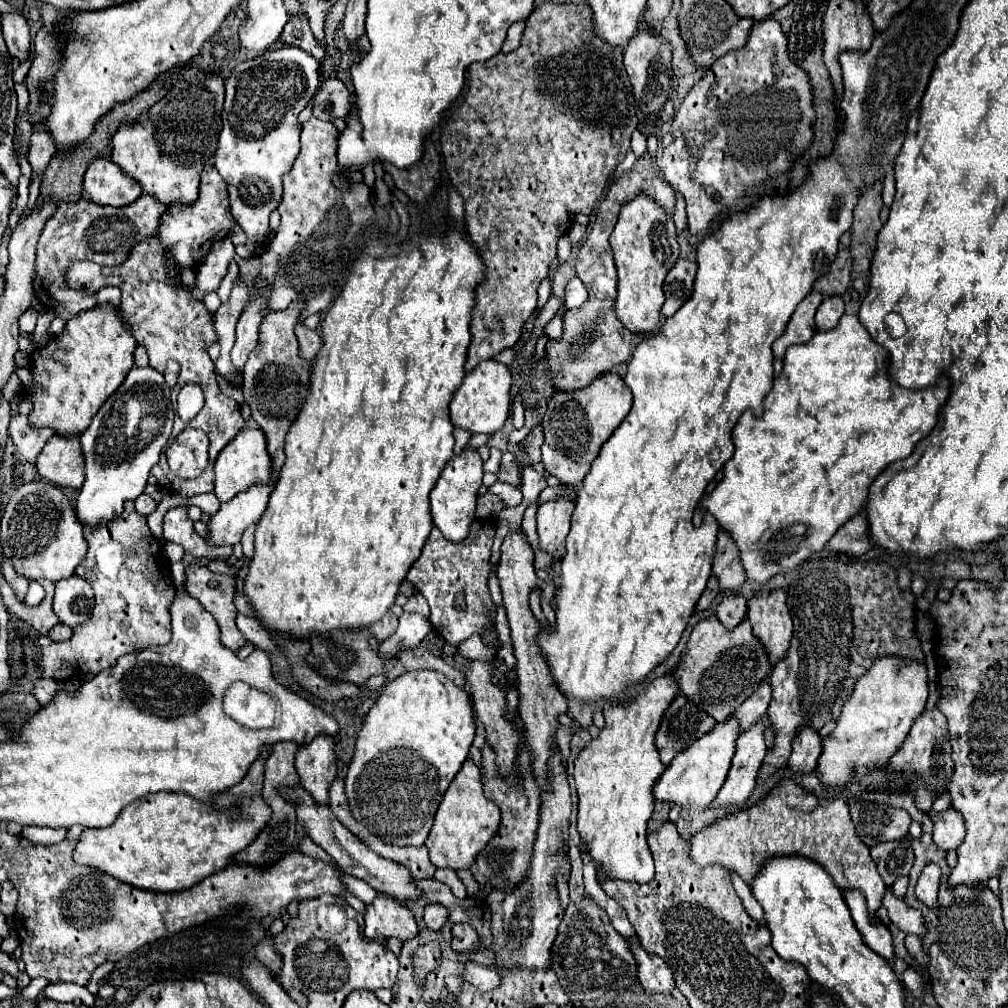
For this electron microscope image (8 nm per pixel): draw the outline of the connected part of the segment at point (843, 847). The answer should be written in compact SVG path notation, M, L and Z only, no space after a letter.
M787 776L757 804L737 814L727 814L691 836L691 856L695 864L721 864L727 870L735 870L747 884L751 884L767 858L785 854L799 854L819 862L841 890L861 890L867 898L869 912L881 906L887 886L877 872L869 846L863 844L853 828L845 800L841 796L817 798Z

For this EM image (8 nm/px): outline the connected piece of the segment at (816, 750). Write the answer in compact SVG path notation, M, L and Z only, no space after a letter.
M803 728L793 738L793 754L789 758L789 768L793 772L813 772L821 756L821 738L817 730Z

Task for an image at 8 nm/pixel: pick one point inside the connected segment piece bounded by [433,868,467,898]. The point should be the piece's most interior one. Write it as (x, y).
(448, 877)

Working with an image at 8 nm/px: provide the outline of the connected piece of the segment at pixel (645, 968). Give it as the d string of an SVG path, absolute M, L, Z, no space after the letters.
M633 938L627 940L629 950L633 950L633 958L637 960L637 978L647 994L671 994L675 988L673 972L667 968L665 960L657 954L649 954L641 948L641 944Z

